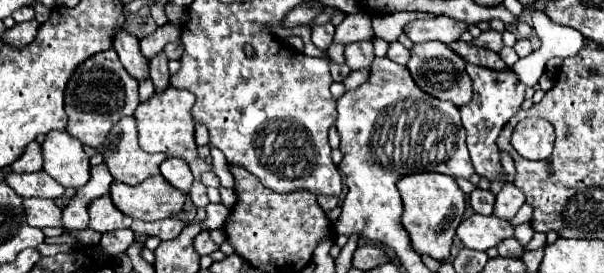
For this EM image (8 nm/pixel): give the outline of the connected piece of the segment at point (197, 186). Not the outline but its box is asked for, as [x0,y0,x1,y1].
[135,87,212,208]

